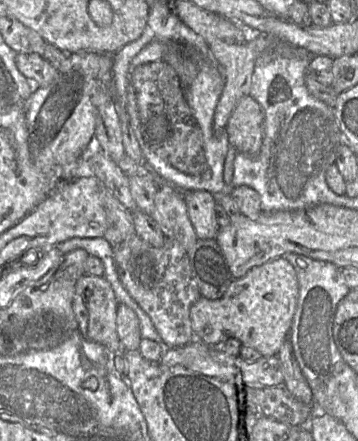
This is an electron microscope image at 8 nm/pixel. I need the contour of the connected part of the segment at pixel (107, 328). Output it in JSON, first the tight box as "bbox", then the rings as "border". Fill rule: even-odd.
{"bbox":[72,275,122,354],"border":[[[83,275],[77,280],[72,308],[78,322],[80,334],[86,340],[100,343],[110,352],[122,354],[116,331],[117,304],[114,291],[105,277]]]}

